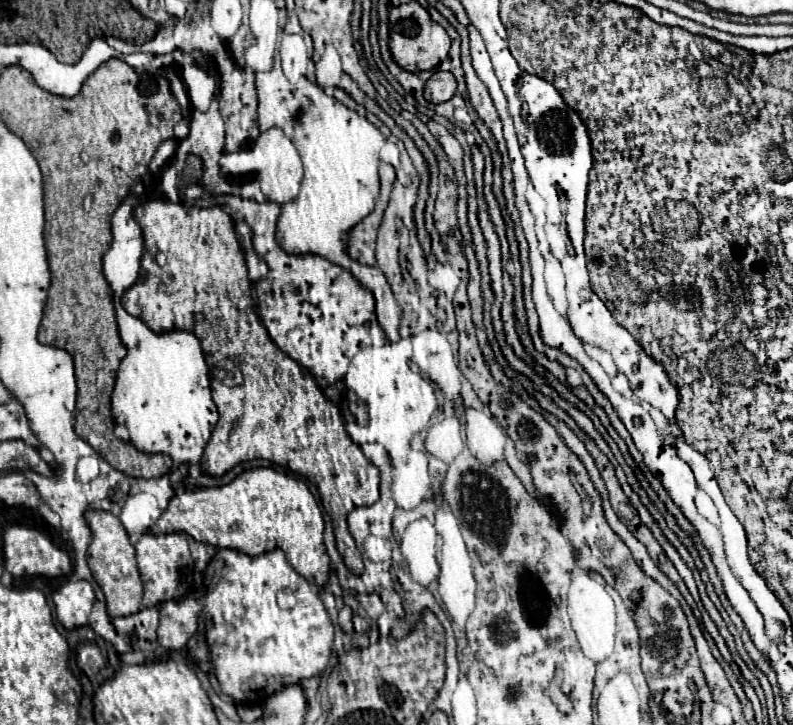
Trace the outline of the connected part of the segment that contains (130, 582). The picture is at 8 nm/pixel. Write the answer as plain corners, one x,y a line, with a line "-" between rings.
89,511
85,515
91,531
93,531
93,541
87,551
89,567
93,571
95,581
105,593
107,601
107,613
111,617
121,617
121,615
131,615
141,609
141,599
143,599
143,583
139,579
137,571
137,561
135,561
135,549
129,543
129,535
119,521
119,517
107,513
107,511

